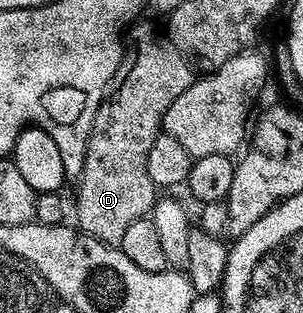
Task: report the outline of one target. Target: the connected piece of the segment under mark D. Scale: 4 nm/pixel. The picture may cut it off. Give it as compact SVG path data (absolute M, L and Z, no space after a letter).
M141 20L128 31L127 42L133 45L133 51L126 53L117 70L117 77L111 83L111 89L105 95L105 101L97 110L91 128L91 136L85 153L85 171L76 179L77 220L80 233L89 234L95 240L107 246L120 247L123 236L130 224L146 217L158 201L159 187L152 182L147 172L147 156L157 135L162 133L167 108L195 80L195 73L189 65L190 59L181 53L172 40L161 34L151 23Z

